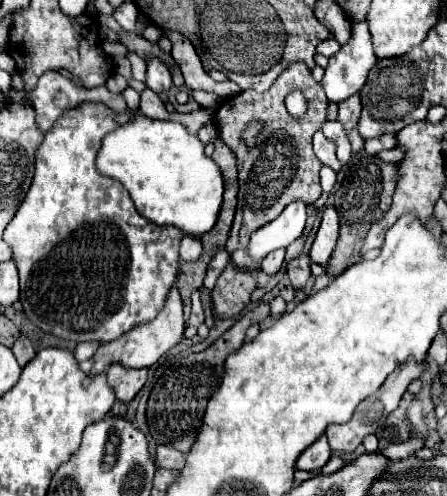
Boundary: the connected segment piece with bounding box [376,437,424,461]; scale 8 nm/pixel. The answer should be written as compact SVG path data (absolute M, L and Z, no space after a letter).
M413 437L399 444L390 444L385 449L377 449L376 452L381 453L387 458L395 461L409 457L422 447L424 447L424 441L419 437Z

